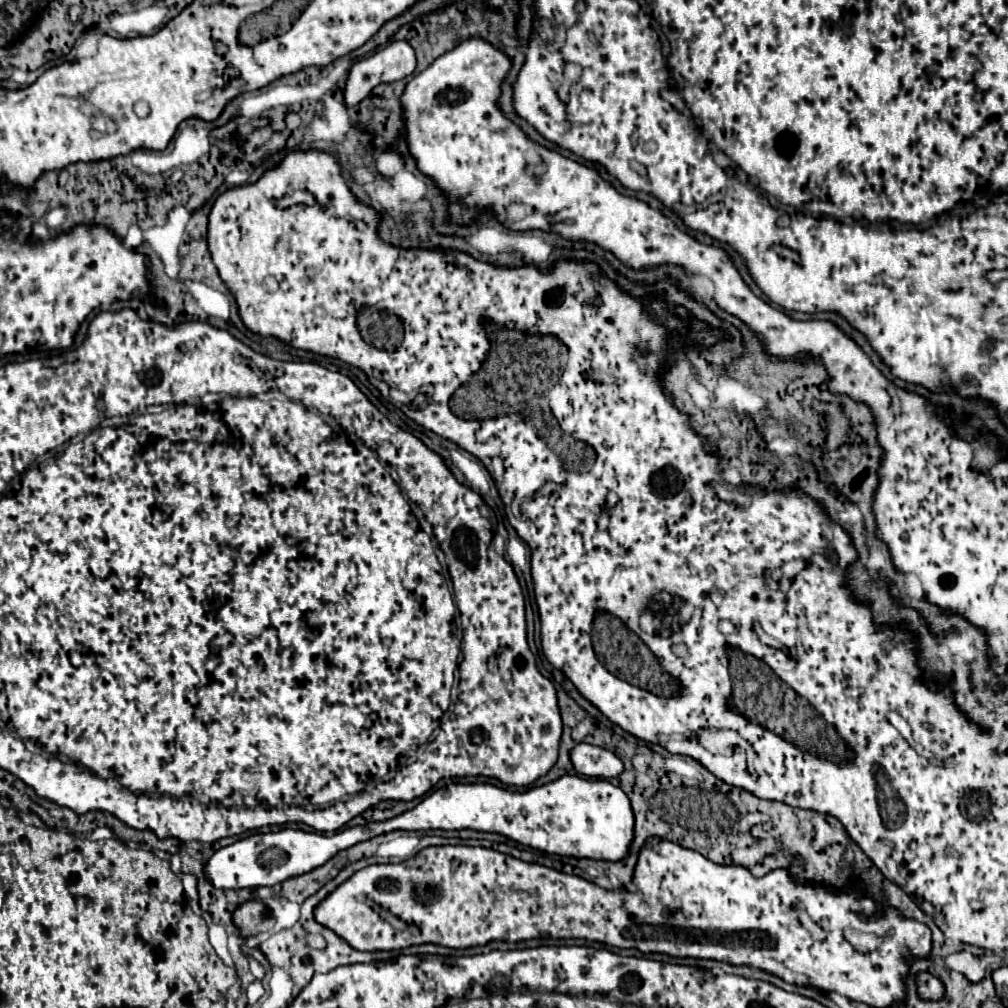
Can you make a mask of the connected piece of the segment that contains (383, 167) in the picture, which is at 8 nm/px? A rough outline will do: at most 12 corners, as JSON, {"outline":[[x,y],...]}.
{"outline":[[386,151],[378,157],[382,175],[396,175],[404,161],[396,151]]}

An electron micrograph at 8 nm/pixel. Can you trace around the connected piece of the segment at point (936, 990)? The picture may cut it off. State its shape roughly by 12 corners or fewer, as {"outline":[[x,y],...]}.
{"outline":[[930,973],[916,975],[916,991],[924,1001],[940,1001],[944,983]]}

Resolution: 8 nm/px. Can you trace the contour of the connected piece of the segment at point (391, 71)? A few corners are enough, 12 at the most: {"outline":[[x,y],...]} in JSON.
{"outline":[[392,41],[354,63],[344,99],[358,105],[376,85],[416,69],[414,49]]}

